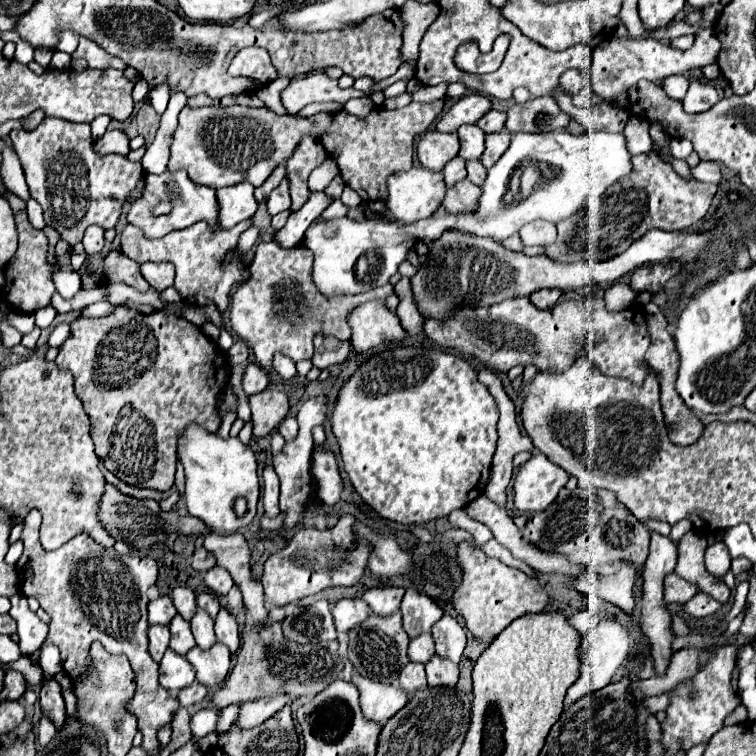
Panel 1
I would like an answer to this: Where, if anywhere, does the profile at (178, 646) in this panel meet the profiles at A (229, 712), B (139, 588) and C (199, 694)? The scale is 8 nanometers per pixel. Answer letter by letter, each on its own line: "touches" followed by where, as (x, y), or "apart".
A: apart
B: apart
C: apart

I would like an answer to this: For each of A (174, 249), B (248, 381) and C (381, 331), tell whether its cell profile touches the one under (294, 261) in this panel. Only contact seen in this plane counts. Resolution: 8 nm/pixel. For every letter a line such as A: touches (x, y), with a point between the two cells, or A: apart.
A: touches (247, 276)
B: touches (262, 367)
C: touches (358, 307)

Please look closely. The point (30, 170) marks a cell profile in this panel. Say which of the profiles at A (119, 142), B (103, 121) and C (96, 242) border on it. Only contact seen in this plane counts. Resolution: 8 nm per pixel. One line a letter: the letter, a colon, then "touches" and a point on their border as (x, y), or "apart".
A: touches (108, 152)
B: touches (91, 133)
C: touches (89, 226)

